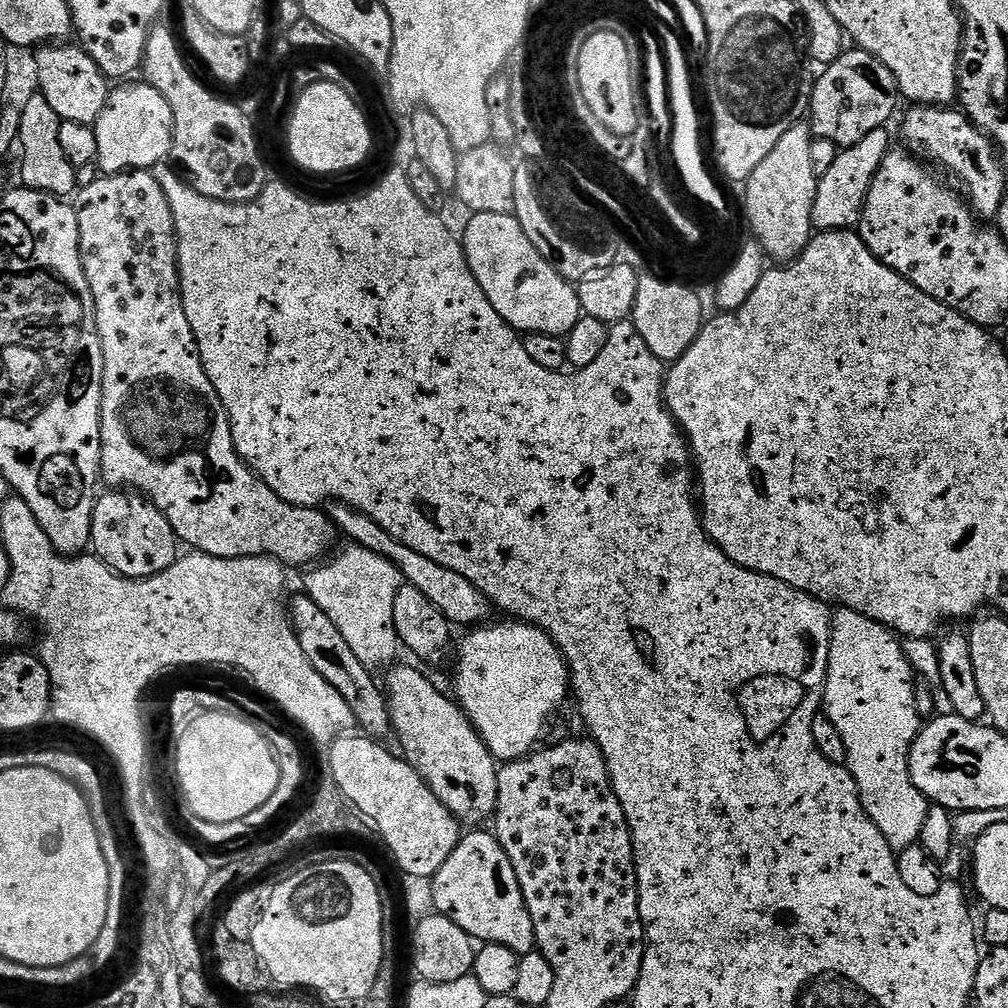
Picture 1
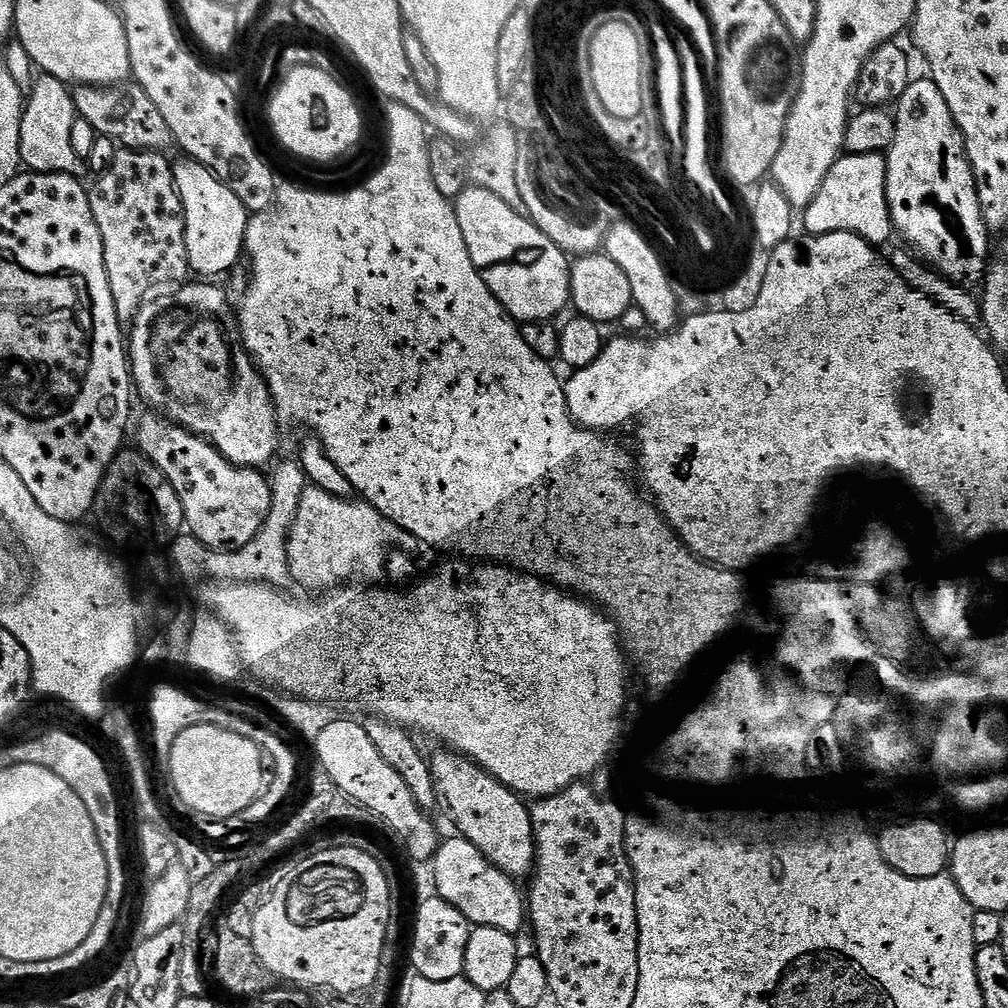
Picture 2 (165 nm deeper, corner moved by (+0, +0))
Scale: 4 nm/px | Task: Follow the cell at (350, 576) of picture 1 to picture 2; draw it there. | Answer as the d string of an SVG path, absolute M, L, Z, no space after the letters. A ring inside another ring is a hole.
M309 485L303 490L288 535L286 570L289 578L312 594L343 584L374 584L383 579L387 555L394 549L414 556L420 543L363 499L334 496Z

